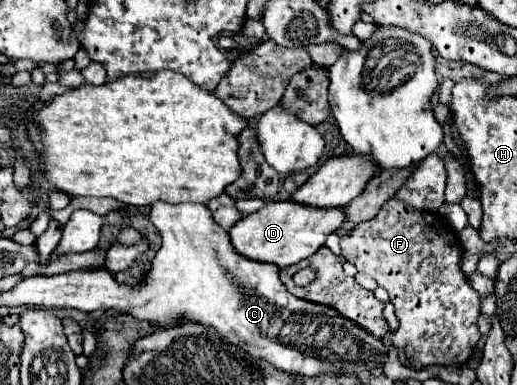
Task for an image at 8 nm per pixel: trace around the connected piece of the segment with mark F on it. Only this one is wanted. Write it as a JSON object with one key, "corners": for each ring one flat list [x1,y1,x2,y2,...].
{"corners":[[393,197,379,209,379,213,371,221,359,223,351,231,351,235,341,237,343,259,355,265,357,271,371,275,377,285,389,293,395,315,401,323,401,327,393,333,391,343,405,359,411,361,415,369,427,365,465,365,477,341,481,339,481,333,477,329,477,317,481,313,479,297,469,287,461,271,463,249,457,231,453,231,453,227,447,227,449,225,445,223,445,219,441,219,441,215,417,211]]}

